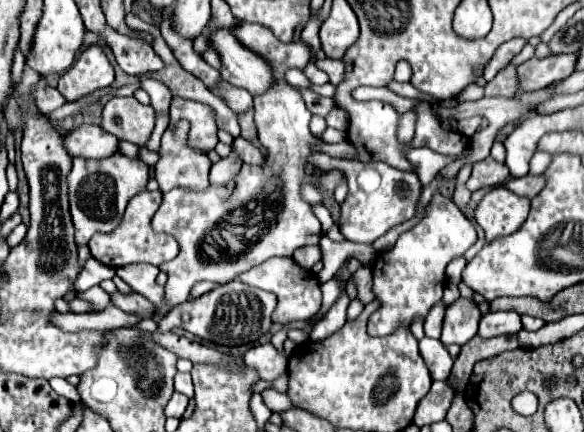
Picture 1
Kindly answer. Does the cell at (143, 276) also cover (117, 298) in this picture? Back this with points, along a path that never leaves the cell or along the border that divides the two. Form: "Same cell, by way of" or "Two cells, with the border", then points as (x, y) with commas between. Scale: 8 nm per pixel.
Two cells, with the border (135, 292), (140, 293), (140, 295), (144, 295), (144, 297), (146, 297), (146, 299), (149, 299), (155, 306), (157, 306), (159, 310)

